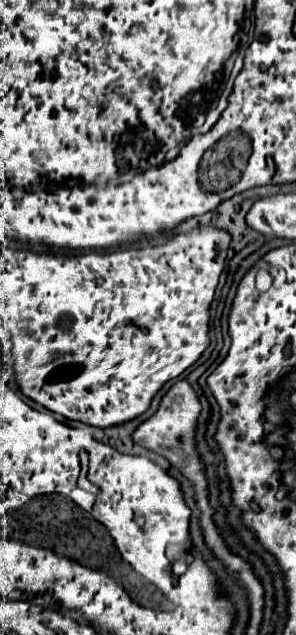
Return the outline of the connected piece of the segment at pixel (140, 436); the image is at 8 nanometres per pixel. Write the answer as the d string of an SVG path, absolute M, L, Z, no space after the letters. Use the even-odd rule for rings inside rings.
M177 381L177 383L163 395L163 399L161 399L157 411L155 411L149 419L145 419L145 421L133 431L133 435L131 435L131 439L133 439L137 445L141 445L141 447L145 447L145 449L149 449L149 451L153 451L153 453L165 457L173 467L177 467L177 469L195 485L195 495L197 495L197 499L199 499L199 497L207 497L207 491L205 491L207 481L205 481L205 475L203 475L203 465L201 465L201 461L199 461L199 455L197 455L195 443L193 443L195 423L197 423L199 411L201 411L201 405L199 405L197 395L195 395L195 391L191 389L191 385L189 385L187 381Z

